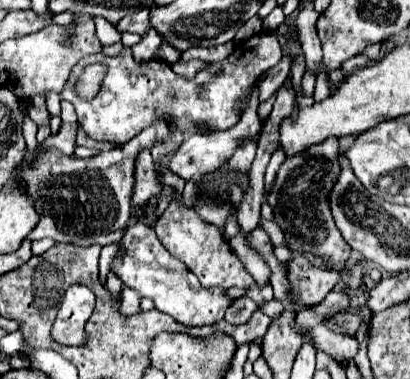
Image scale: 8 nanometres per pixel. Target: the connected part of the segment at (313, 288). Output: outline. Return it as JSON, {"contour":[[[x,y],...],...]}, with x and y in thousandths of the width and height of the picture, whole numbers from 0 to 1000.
{"contour":[[[724,673],[700,699],[700,715],[705,715],[710,747],[734,747],[729,768],[715,763],[724,794],[749,807],[783,799],[798,784],[798,773],[817,757],[817,741],[827,741],[822,715],[802,715],[793,704],[763,699],[759,689],[749,689],[734,673]]]}

